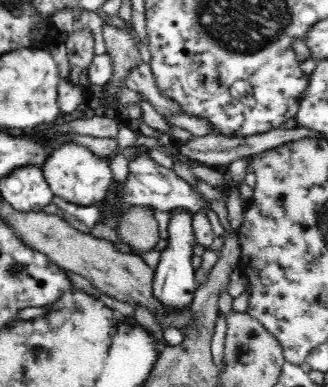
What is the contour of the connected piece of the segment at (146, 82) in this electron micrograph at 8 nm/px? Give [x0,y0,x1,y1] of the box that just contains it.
[124,62,181,115]

